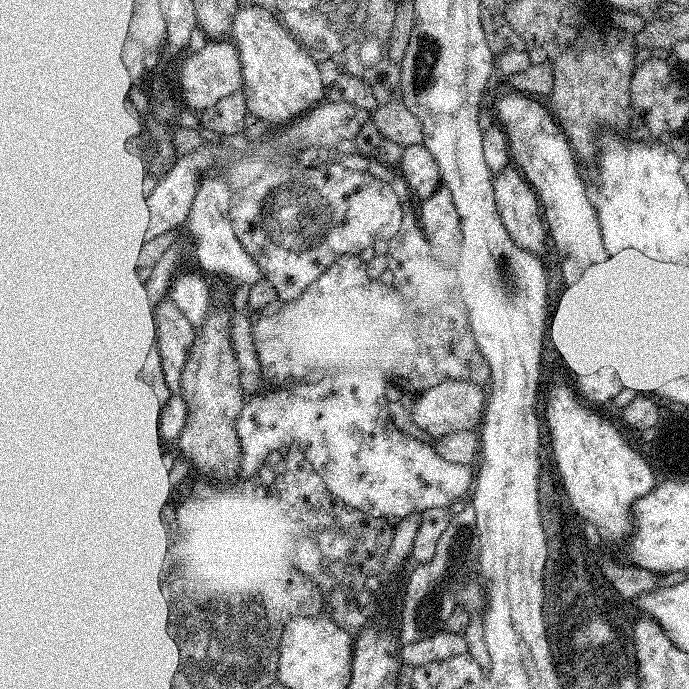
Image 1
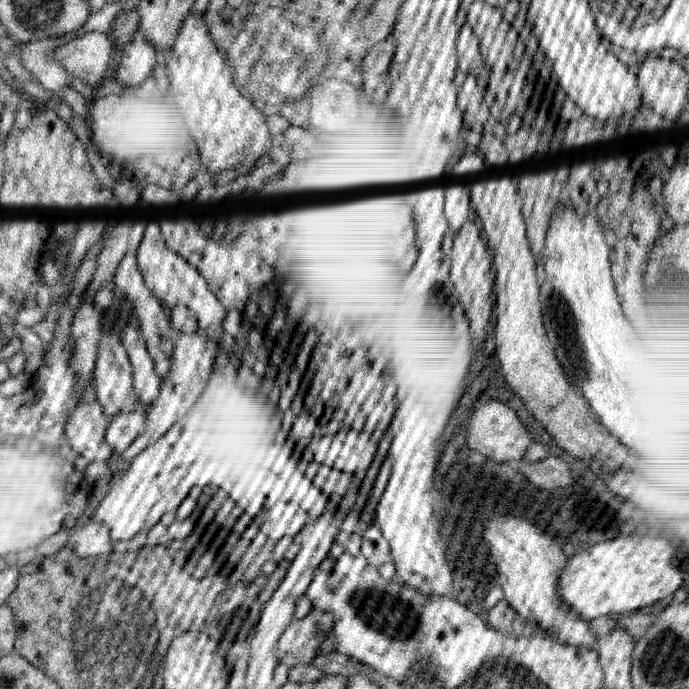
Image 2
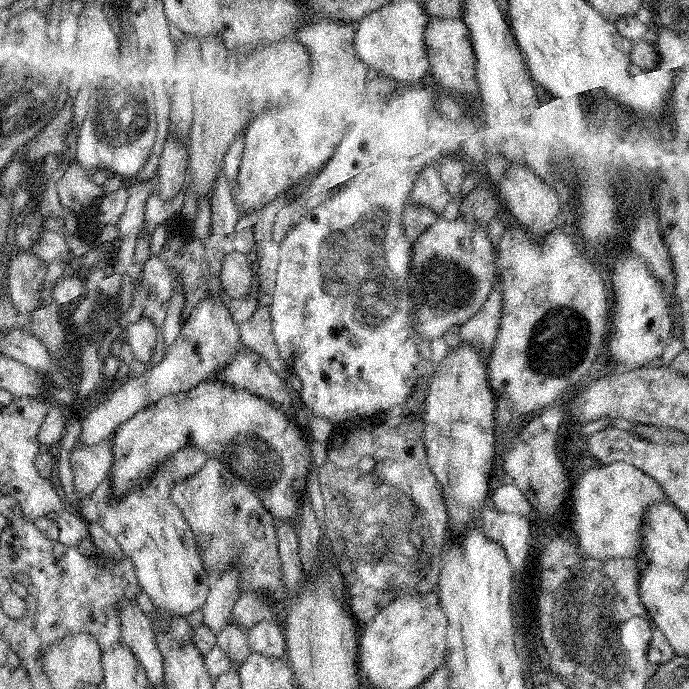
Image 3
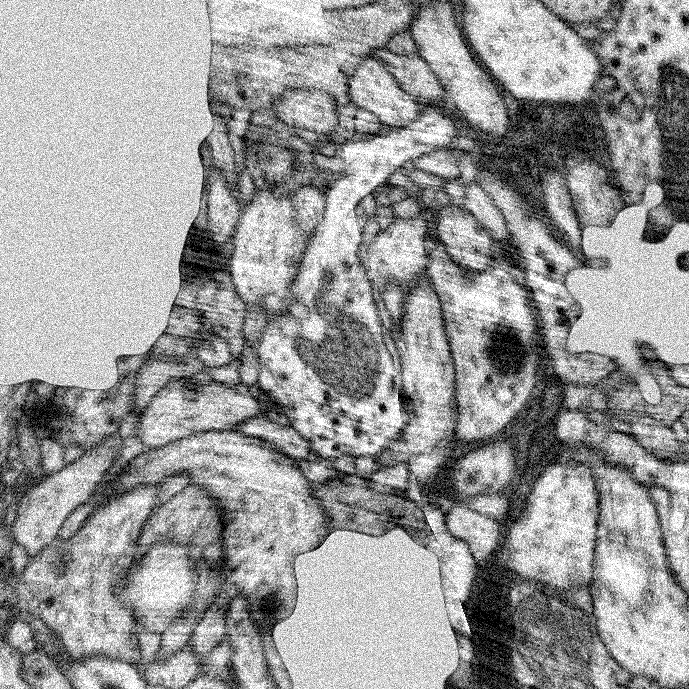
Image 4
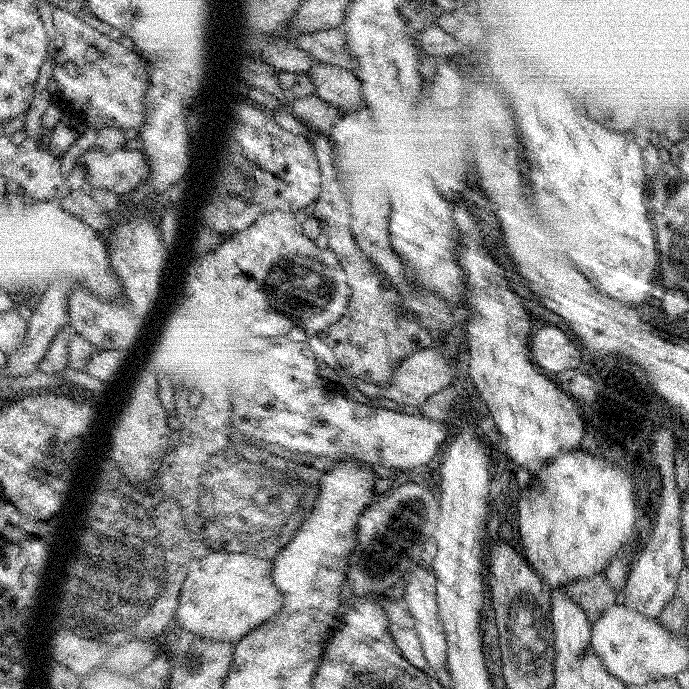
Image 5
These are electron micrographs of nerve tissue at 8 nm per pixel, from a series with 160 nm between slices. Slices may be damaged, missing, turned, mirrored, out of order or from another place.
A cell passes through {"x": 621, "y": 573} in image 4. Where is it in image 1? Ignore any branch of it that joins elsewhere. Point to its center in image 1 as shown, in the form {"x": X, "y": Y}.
{"x": 684, "y": 688}

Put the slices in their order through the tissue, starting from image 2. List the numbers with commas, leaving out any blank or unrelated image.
2, 1, 5, 3, 4

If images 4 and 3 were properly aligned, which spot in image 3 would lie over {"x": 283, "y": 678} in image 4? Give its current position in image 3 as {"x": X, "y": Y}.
{"x": 337, "y": 649}

